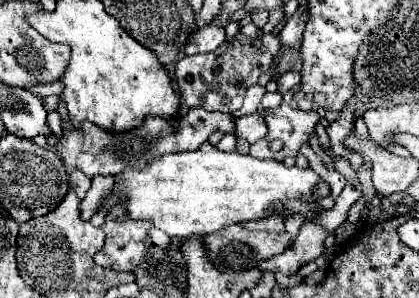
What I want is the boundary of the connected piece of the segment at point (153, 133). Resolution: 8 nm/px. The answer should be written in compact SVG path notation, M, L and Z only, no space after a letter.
M190 108L184 116L178 118L178 126L180 128L174 130L172 124L166 122L164 118L148 116L140 128L116 134L116 132L106 132L90 122L84 122L82 128L74 128L72 122L62 122L62 134L58 136L56 152L68 168L78 168L90 178L94 178L96 174L114 176L114 174L122 172L124 168L144 168L154 158L160 158L162 154L168 154L168 152L196 150L218 128L224 130L224 134L230 134L230 132L234 132L234 118L230 114L222 114L222 112Z

